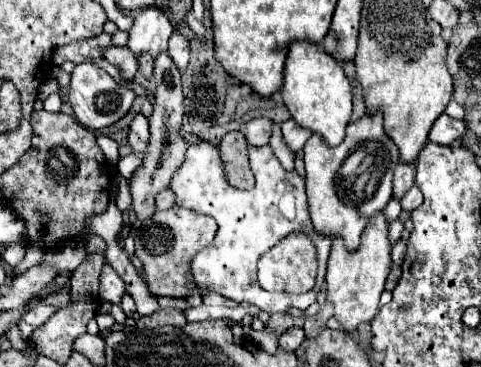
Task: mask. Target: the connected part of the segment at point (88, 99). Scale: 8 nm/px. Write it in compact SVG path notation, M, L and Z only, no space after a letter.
M83 62L83 64L77 64L77 66L75 66L75 70L71 72L69 88L65 88L65 90L59 86L59 82L57 82L55 78L45 80L45 82L41 84L41 88L39 88L39 98L45 100L45 98L47 98L49 94L53 94L53 92L57 92L57 94L63 98L63 102L67 102L67 104L73 108L75 118L77 118L83 126L87 126L87 128L91 128L91 130L99 130L99 128L105 128L105 126L115 124L119 118L123 118L123 116L127 114L127 110L131 108L133 98L135 98L135 92L133 92L133 90L129 90L129 88L117 84L105 70L97 68L97 66L91 64L91 62Z

